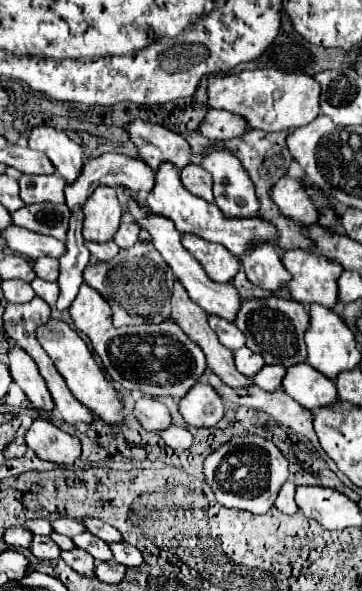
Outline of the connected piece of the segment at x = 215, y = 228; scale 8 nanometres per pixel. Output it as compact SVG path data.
M162 162L162 166L154 172L154 188L146 196L146 204L150 206L152 214L172 220L180 234L190 232L208 242L218 242L226 246L234 256L242 256L242 252L250 250L254 242L266 240L274 244L278 240L278 234L274 234L274 226L260 222L260 218L230 218L214 202L206 202L204 198L190 194L180 182L180 172L170 162Z

